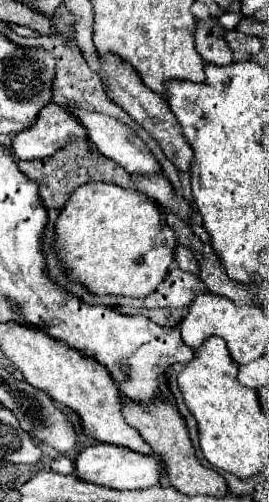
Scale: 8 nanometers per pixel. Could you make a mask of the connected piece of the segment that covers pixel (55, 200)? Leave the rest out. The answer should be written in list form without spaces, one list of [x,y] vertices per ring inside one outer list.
[[[89,138],[71,140],[71,144],[63,146],[63,150],[59,150],[57,154],[53,154],[51,158],[43,160],[43,162],[17,162],[17,166],[29,180],[37,182],[39,196],[41,196],[45,208],[63,208],[63,204],[71,196],[71,192],[87,182],[111,182],[111,184],[117,184],[123,188],[133,188],[131,174],[125,172],[119,164],[111,162],[111,158],[103,158],[103,154],[99,154],[95,150],[95,146]]]

